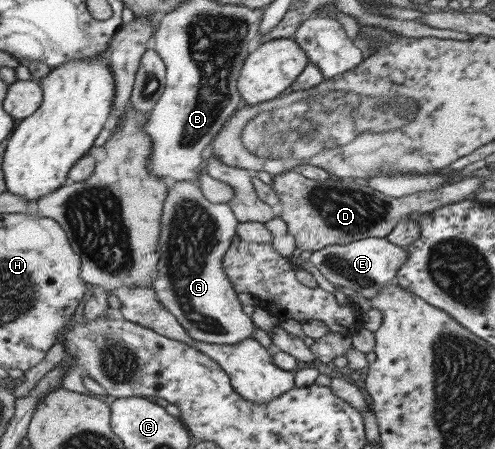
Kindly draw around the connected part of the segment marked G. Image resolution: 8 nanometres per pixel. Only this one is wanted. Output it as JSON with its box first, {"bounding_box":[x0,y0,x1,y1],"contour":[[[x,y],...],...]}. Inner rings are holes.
{"bounding_box":[151,181,256,345],"contour":[[[195,181],[167,186],[158,224],[156,275],[151,280],[156,298],[194,341],[234,345],[251,340],[256,326],[241,310],[236,291],[222,271],[223,255],[238,225],[232,210],[227,204],[211,204]]]}

